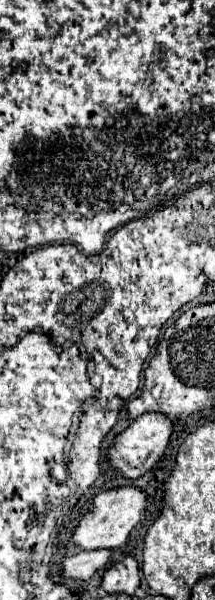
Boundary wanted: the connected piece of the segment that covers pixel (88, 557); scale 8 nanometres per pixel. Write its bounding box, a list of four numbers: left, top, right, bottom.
[60,549,112,581]

